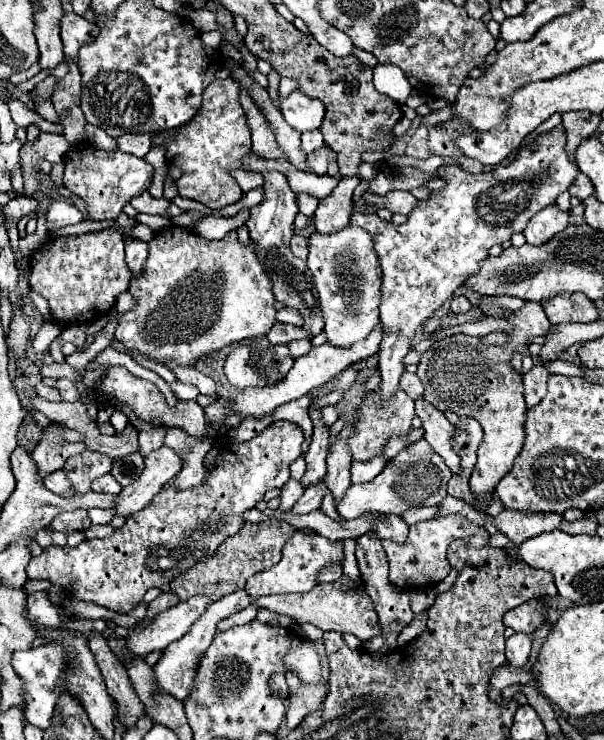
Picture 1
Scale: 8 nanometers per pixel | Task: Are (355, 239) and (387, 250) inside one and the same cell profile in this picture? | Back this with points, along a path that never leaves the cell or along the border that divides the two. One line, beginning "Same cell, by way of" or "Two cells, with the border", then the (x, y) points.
Two cells, with the border (350, 224), (363, 227), (367, 234), (371, 235), (374, 249), (379, 257), (379, 266), (382, 270), (382, 298), (379, 308), (380, 323)

